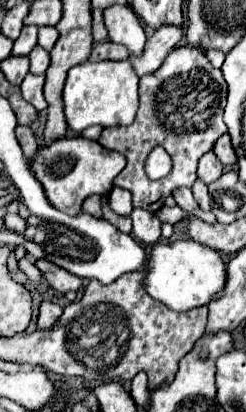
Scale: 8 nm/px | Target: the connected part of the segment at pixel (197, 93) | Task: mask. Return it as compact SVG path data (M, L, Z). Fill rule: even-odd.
M179 45L175 47L163 61L163 65L149 75L143 75L139 81L139 109L135 115L135 121L127 127L105 127L99 143L107 149L119 151L127 157L127 167L125 171L121 171L115 179L115 187L127 189L133 195L133 207L139 209L147 209L151 213L157 213L163 203L161 199L169 197L173 189L177 187L191 187L197 179L197 161L201 155L205 155L207 151L213 149L215 141L227 133L227 125L223 123L223 109L225 109L225 99L227 99L227 83L221 75L219 69L213 69L211 63L207 61L203 49L193 47L193 45ZM161 145L171 161L173 161L173 169L169 171L167 177L151 181L145 175L145 159L147 155L153 151L153 147Z

